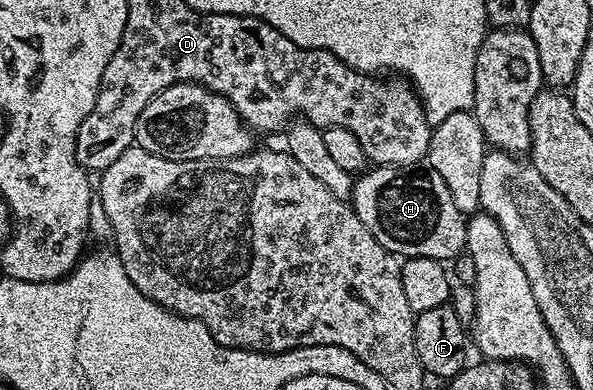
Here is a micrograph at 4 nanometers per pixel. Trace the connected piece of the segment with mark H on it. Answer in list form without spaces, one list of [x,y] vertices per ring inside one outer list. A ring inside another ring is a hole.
[[[373,166],[355,180],[350,206],[389,255],[451,261],[468,246],[466,216],[454,205],[446,181],[430,169]],[[424,170],[424,171],[420,171]]]

